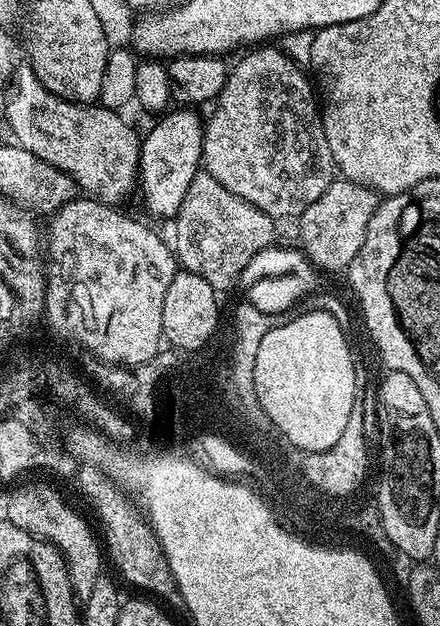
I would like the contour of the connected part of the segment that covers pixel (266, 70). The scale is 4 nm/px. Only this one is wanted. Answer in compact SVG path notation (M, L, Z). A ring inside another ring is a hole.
M272 46L253 47L243 53L245 56L236 65L231 65L226 86L222 86L214 101L216 109L213 110L212 117L207 117L204 126L202 168L218 178L218 182L222 182L222 186L226 186L230 194L238 194L238 198L250 202L250 206L258 206L258 210L266 215L273 218L298 218L306 210L306 206L318 202L318 198L322 198L326 191L326 186L332 184L334 165L330 142L326 138L322 108L318 103L313 81L312 84L308 81L309 73L301 65L295 64L284 53L283 47L268 47Z

